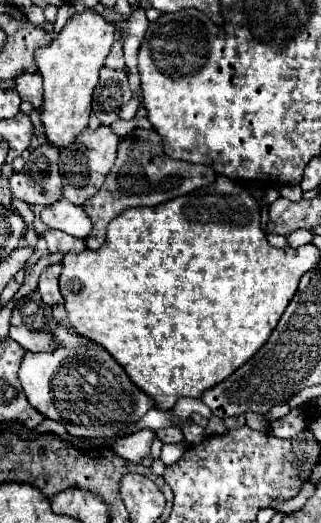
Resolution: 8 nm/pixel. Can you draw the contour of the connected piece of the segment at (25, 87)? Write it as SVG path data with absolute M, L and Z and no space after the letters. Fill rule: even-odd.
M34 72L34 74L22 74L16 78L16 92L20 94L22 100L30 100L30 104L34 108L40 106L40 100L42 100L42 80L40 80L40 74Z

